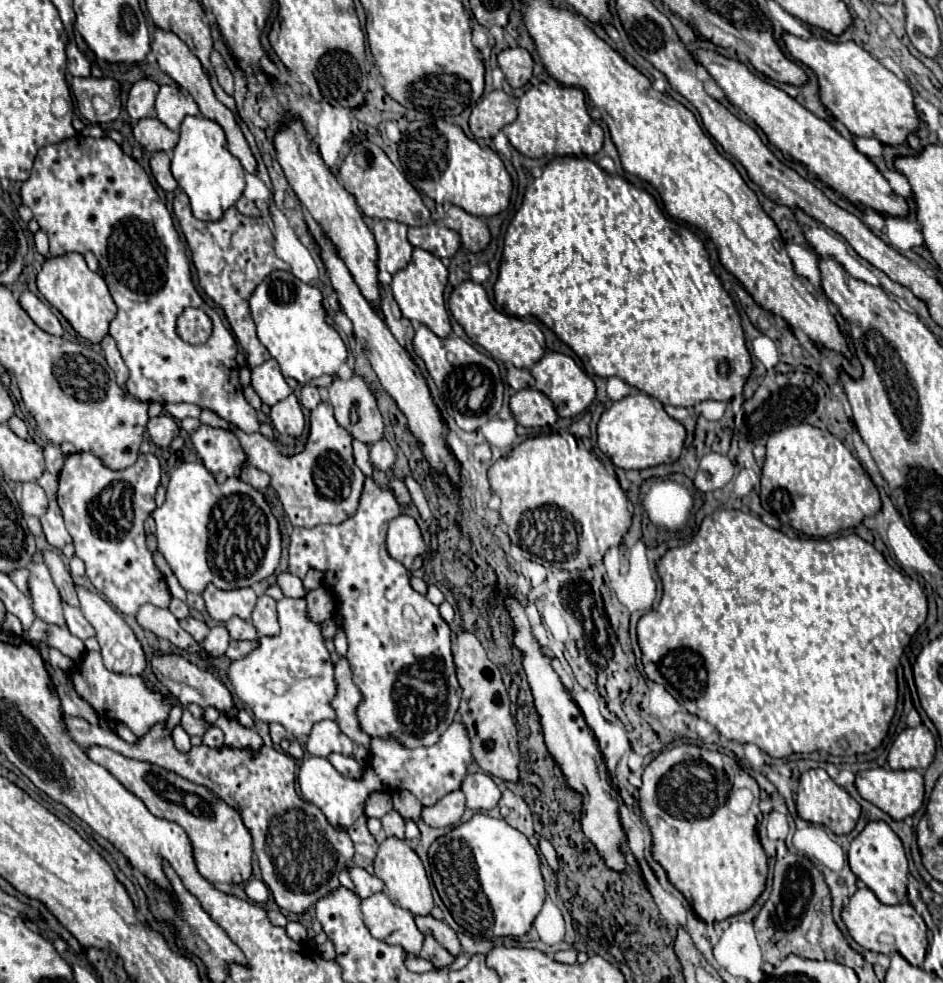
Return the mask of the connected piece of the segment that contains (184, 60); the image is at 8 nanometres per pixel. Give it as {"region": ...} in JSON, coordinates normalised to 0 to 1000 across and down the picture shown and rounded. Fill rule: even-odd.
{"region":[[[164,28],[164,31],[162,31],[160,51],[162,51],[162,55],[166,57],[169,69],[171,69],[175,75],[179,75],[194,92],[198,92],[198,94],[205,98],[205,102],[209,104],[213,116],[215,116],[217,120],[230,124],[230,126],[236,130],[239,140],[241,140],[243,155],[256,163],[256,167],[258,167],[258,171],[260,171],[262,175],[270,175],[273,165],[270,165],[270,161],[268,161],[268,157],[266,157],[266,153],[264,153],[264,149],[262,149],[262,142],[260,142],[253,126],[249,124],[247,114],[228,100],[228,96],[226,96],[226,92],[224,92],[224,85],[222,85],[222,79],[220,79],[213,63],[209,61],[209,57],[205,57],[205,53],[198,49],[198,45],[192,43],[183,33],[175,33],[175,31],[171,31],[171,28]]]}

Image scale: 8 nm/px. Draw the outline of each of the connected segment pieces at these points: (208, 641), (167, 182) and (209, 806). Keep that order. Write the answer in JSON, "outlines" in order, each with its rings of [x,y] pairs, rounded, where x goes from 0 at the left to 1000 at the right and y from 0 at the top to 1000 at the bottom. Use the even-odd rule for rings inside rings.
{"outlines":[[[[228,637],[224,639],[222,647],[215,651],[215,661],[220,663],[220,667],[224,669],[236,669],[239,661],[243,657],[243,643],[239,637]]],[[[177,155],[162,157],[162,161],[160,161],[160,175],[162,175],[162,181],[166,183],[166,187],[175,195],[188,193],[188,183],[183,181],[183,177],[179,173],[179,157]]],[[[90,761],[90,767],[113,781],[137,806],[152,814],[152,818],[169,832],[190,838],[205,863],[205,875],[211,889],[222,895],[224,899],[245,899],[245,897],[260,897],[266,891],[266,850],[251,824],[243,822],[236,814],[226,810],[220,802],[209,798],[200,798],[200,793],[192,793],[192,789],[183,789],[183,785],[175,785],[173,781],[162,781],[162,777],[150,777],[145,773],[137,773],[126,765],[97,765]]]]}

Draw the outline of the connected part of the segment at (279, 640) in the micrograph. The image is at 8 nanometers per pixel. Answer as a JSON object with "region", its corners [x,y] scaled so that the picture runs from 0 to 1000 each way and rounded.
{"region":[[[300,608],[298,612],[294,612],[294,623],[296,623],[296,635],[298,635],[296,647],[275,649],[273,661],[268,661],[264,667],[260,667],[256,671],[249,671],[243,678],[243,692],[245,692],[253,712],[268,724],[268,728],[273,732],[283,734],[283,737],[294,734],[311,749],[326,749],[334,734],[355,732],[355,724],[349,716],[349,712],[357,704],[357,696],[353,692],[353,675],[351,675],[351,667],[345,659],[343,647],[340,647],[340,637],[326,629],[323,610]]]}

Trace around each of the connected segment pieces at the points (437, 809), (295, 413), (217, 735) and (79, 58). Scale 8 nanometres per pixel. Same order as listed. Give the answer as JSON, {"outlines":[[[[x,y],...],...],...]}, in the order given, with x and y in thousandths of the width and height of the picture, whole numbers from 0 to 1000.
{"outlines":[[[[485,804],[468,812],[466,818],[461,818],[459,822],[449,822],[446,832],[457,842],[472,842],[483,840],[489,834],[491,826],[493,826],[493,810],[489,804]]],[[[313,401],[294,409],[287,415],[285,425],[287,425],[290,433],[294,435],[294,439],[300,442],[300,444],[317,446],[321,435],[323,435],[323,425],[321,425],[321,419],[319,419],[319,413],[317,413],[317,407],[315,407]]],[[[224,741],[217,749],[215,749],[215,757],[226,761],[226,763],[232,763],[236,761],[236,745],[232,741]]],[[[73,45],[73,47],[71,47],[71,69],[73,69],[73,75],[75,75],[75,77],[82,77],[82,79],[92,79],[92,77],[97,77],[94,63],[92,63],[92,59],[82,51],[80,45]]]]}

